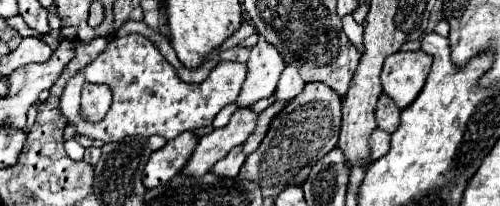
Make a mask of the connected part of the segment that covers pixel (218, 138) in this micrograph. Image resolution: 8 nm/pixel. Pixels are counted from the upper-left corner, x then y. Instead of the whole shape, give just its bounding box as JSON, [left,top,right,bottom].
[183,108,257,176]

